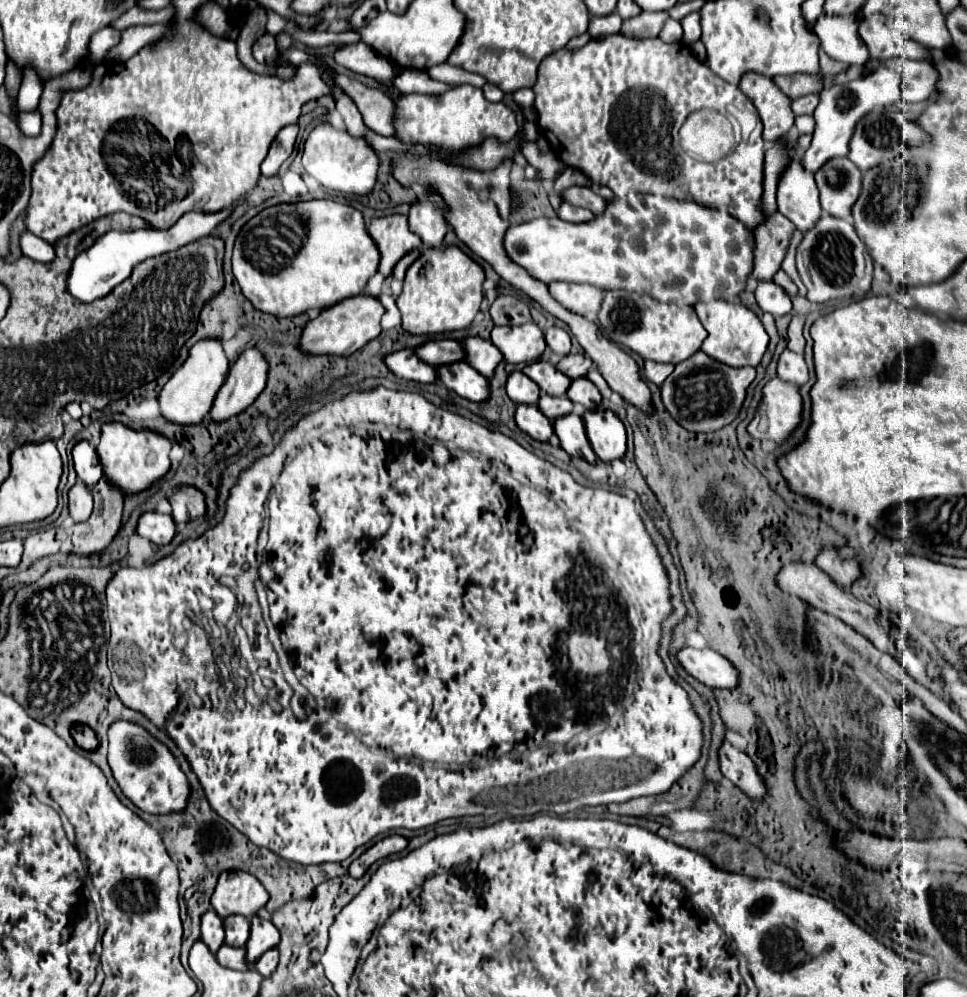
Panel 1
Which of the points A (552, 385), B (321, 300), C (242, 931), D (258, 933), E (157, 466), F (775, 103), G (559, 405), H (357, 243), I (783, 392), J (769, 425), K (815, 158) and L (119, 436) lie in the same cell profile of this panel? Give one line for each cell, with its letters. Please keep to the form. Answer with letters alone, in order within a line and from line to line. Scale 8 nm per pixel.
A
B H
C
D
E L
F
G
I J
K

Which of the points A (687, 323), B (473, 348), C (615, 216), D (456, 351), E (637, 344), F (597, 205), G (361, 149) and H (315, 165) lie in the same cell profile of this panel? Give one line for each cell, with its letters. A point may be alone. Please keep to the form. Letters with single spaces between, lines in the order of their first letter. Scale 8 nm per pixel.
A E
B
C
D
F
G H

